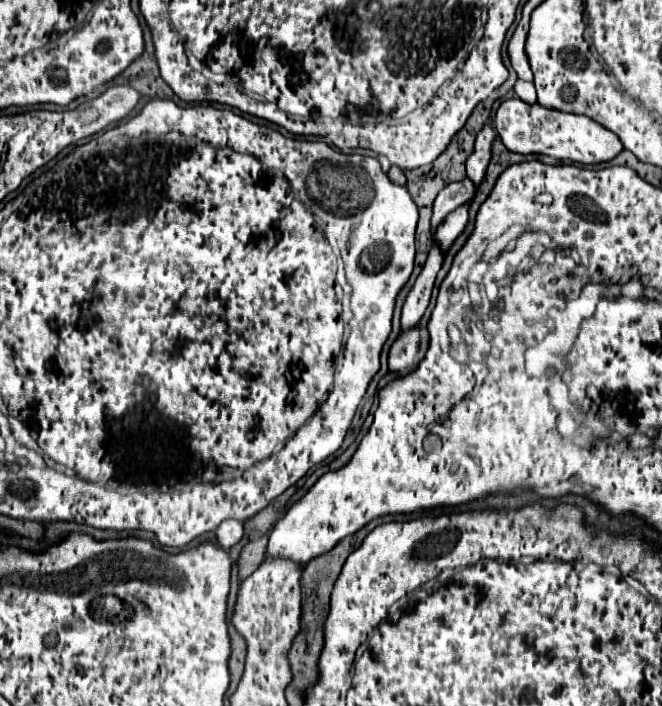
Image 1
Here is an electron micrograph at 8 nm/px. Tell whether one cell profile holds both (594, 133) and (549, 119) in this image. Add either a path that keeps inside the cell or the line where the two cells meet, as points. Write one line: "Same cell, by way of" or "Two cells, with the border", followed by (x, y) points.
Same cell, by way of (590, 140), (573, 124), (550, 118)

